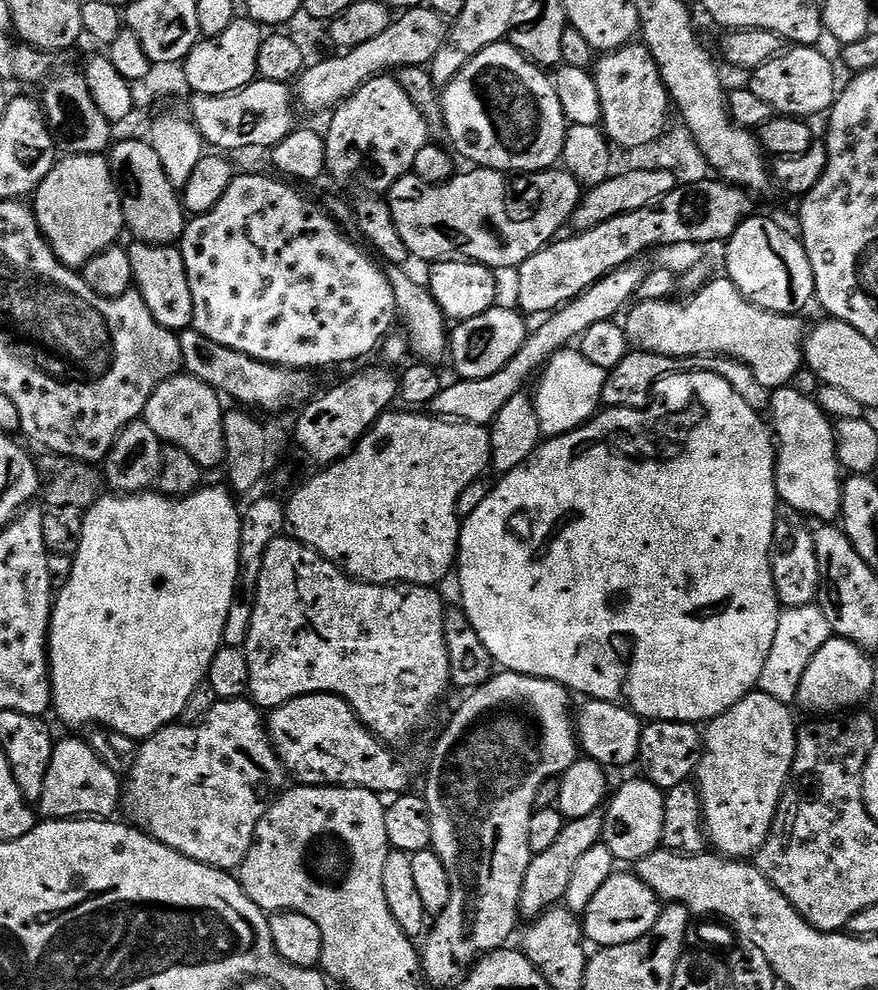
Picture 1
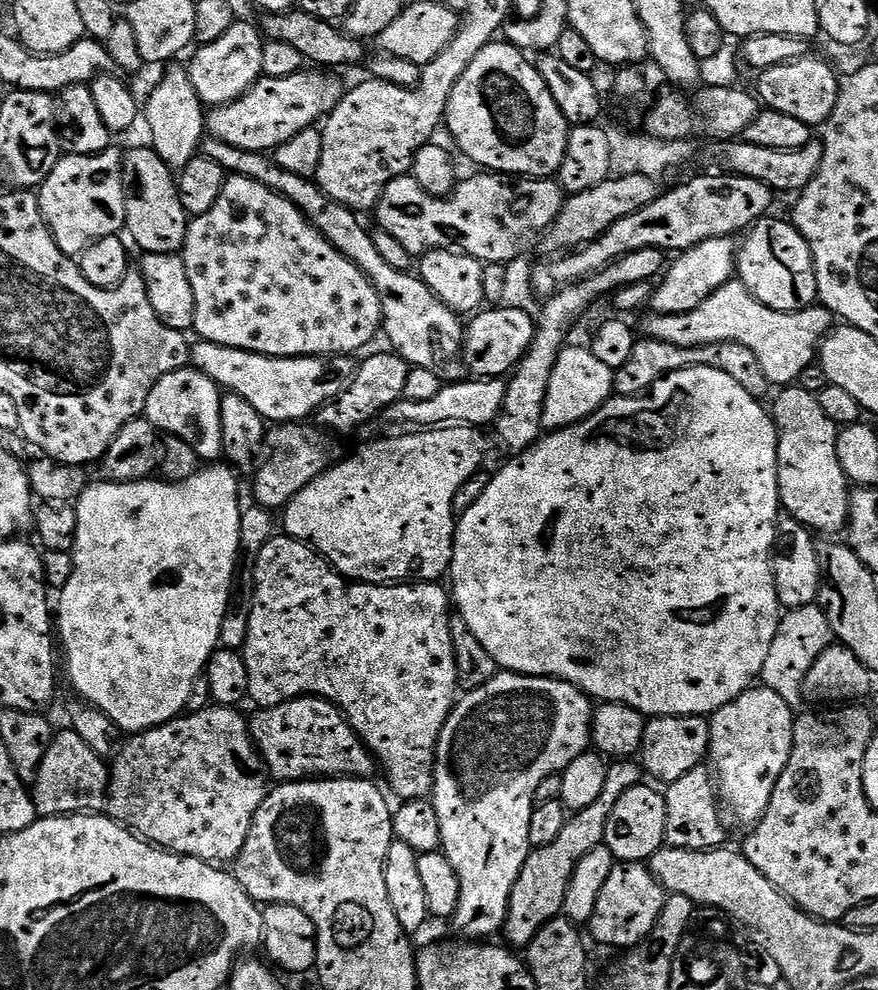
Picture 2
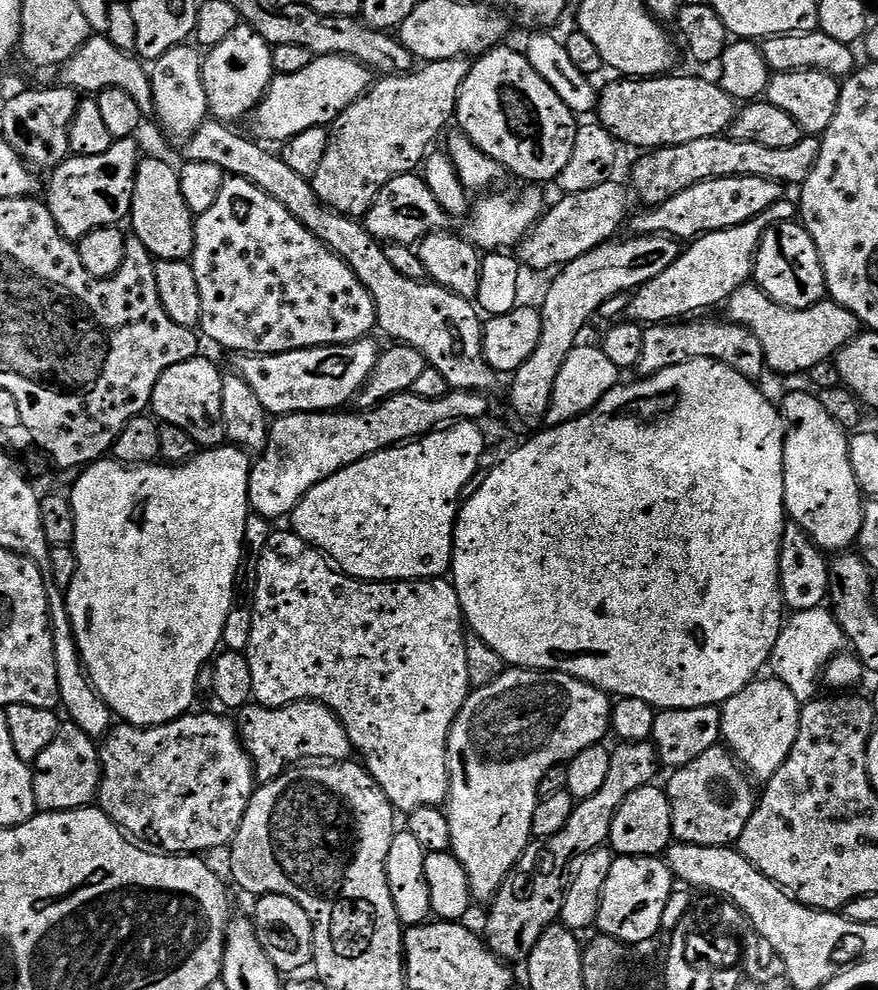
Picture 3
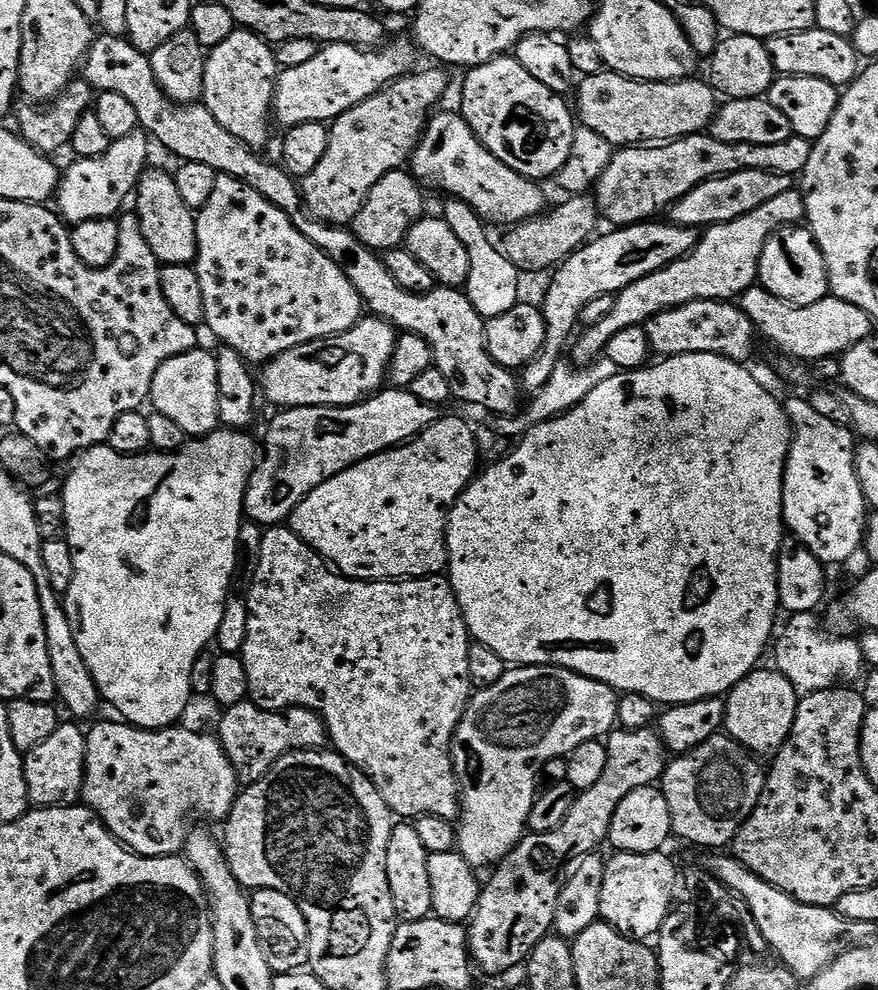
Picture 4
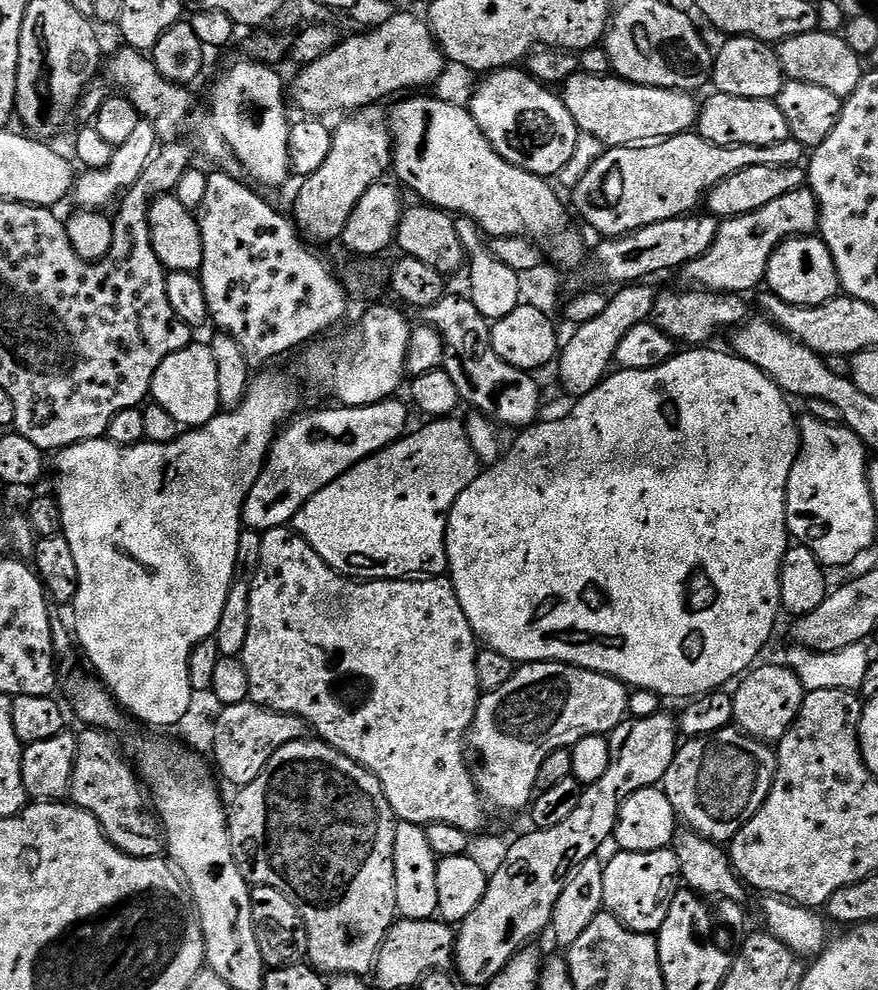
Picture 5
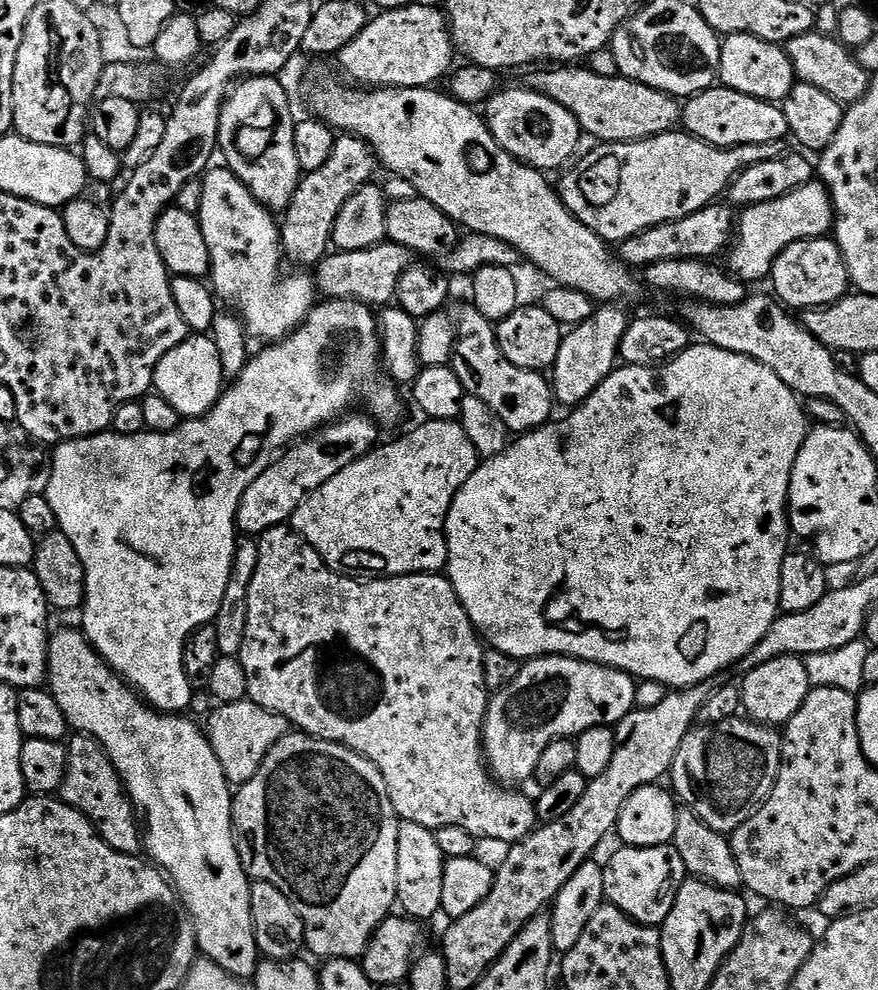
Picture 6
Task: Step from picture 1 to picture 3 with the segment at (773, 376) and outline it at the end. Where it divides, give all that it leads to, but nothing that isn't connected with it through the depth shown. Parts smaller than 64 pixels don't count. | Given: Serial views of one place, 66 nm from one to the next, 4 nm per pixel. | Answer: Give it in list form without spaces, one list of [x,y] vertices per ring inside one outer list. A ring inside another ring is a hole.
[[[746,282],[726,301],[727,319],[740,324],[758,338],[764,351],[764,363],[784,376],[806,374],[818,362],[831,360],[862,331],[860,320],[831,298],[809,308],[784,308],[774,302],[755,283]]]

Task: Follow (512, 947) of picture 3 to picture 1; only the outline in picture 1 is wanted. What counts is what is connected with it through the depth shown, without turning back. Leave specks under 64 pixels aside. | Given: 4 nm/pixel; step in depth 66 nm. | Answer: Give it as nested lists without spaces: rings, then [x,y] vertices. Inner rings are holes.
[[[603,811],[586,814],[586,818],[578,818],[565,823],[562,834],[558,834],[558,842],[550,846],[550,850],[535,853],[526,870],[526,878],[522,882],[520,895],[520,915],[524,918],[535,918],[555,908],[561,903],[566,894],[566,886],[570,886],[570,877],[575,864],[590,850],[590,846],[601,843],[604,838]]]

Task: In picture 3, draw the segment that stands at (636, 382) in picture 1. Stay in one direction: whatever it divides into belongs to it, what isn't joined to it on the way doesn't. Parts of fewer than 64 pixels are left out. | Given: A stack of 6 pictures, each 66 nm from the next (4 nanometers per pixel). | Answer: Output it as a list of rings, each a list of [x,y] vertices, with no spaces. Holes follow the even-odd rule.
[[[692,318],[687,322],[669,322],[653,324],[644,328],[642,338],[642,354],[638,372],[641,377],[653,376],[670,366],[678,366],[691,360],[717,360],[742,374],[747,380],[759,381],[759,376],[766,372],[764,351],[758,338],[750,330],[740,324],[708,320],[703,324],[700,318]]]

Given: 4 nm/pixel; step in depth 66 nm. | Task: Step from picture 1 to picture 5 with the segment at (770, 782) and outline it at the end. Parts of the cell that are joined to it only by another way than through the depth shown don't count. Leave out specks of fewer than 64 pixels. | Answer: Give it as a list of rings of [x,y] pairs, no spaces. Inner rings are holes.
[[[780,663],[781,665],[763,664],[753,667],[735,685],[736,692],[731,693],[732,718],[735,727],[745,732],[747,736],[765,742],[779,742],[796,721],[796,715],[802,706],[806,693],[802,682],[791,668],[783,663]]]

